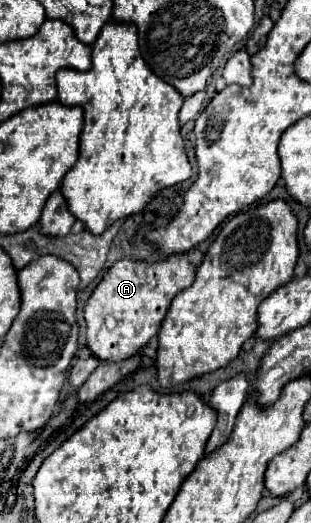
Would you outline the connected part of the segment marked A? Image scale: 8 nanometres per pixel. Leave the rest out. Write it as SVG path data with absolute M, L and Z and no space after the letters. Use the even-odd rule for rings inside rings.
M189 252L171 254L163 260L147 262L121 258L103 276L85 304L87 346L101 360L125 360L149 344L159 332L161 322L177 292L195 280L197 266L189 262Z

